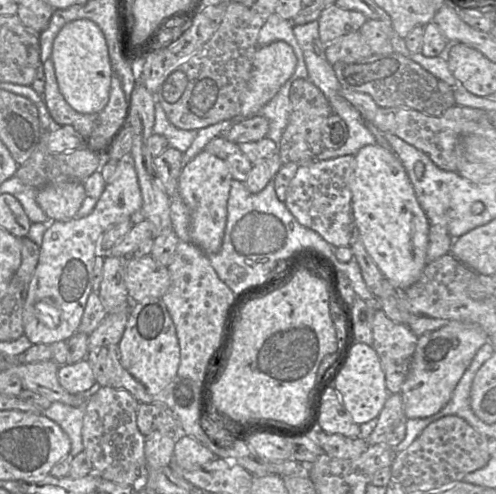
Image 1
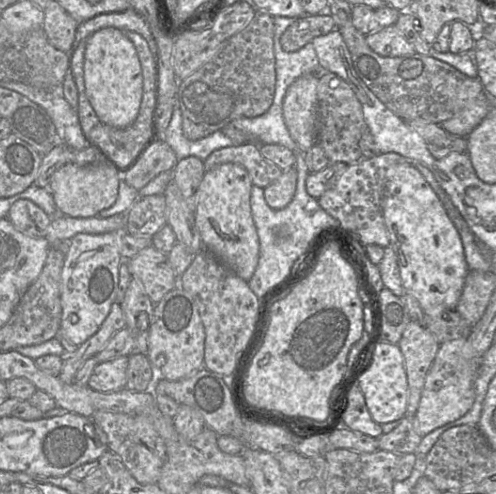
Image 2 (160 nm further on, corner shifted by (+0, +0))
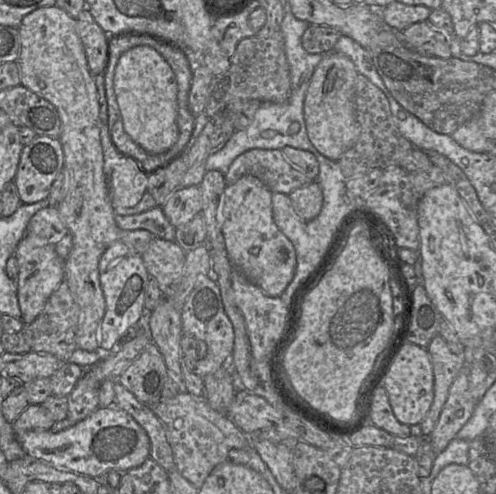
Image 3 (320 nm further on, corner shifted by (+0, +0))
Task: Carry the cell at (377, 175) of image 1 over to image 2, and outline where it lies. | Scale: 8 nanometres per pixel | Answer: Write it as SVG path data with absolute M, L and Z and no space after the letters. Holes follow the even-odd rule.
M398 163L388 170L382 211L390 238L390 243L385 248L390 248L396 256L400 278L407 294L413 296L423 312L431 317L441 317L455 308L470 271L465 260L461 237L437 194L412 163Z

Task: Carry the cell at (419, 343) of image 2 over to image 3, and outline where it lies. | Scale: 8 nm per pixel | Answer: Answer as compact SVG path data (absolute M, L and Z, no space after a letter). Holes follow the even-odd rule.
M440 334L431 340L426 349L433 366L434 398L427 415L418 425L423 437L427 437L435 428L449 388L464 366L464 356L452 352Z

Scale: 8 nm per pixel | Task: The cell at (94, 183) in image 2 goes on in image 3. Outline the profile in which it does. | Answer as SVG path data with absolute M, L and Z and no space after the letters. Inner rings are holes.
M122 158L108 177L113 207L133 207L148 193L148 174L132 158Z

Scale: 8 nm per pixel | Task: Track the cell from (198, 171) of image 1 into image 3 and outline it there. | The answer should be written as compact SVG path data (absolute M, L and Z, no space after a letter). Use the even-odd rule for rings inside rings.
M244 175L224 191L222 233L226 253L239 272L272 297L280 297L294 278L297 257L292 242L273 220L272 191L257 177Z

